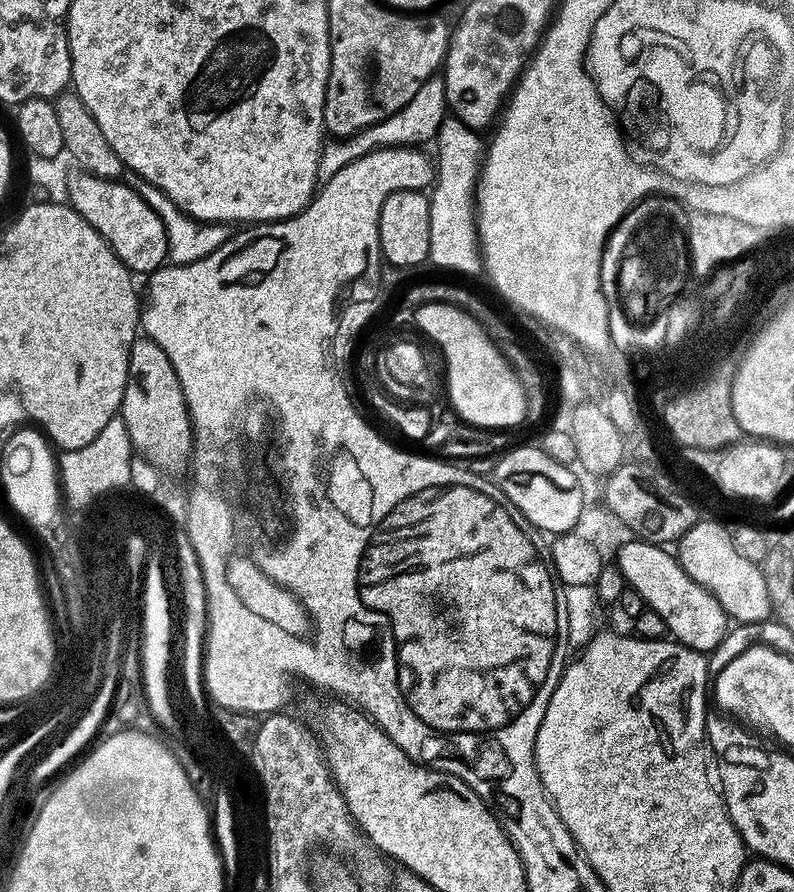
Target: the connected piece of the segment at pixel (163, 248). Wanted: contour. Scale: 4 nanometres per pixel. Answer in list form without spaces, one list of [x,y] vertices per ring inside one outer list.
[[[87,174],[73,175],[67,184],[67,203],[114,250],[133,274],[151,274],[168,260],[167,234],[162,219],[130,186],[120,180],[107,180]]]

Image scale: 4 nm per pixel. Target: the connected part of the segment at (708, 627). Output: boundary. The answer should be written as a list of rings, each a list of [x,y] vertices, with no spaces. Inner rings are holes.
[[[635,538],[618,549],[614,563],[624,575],[625,585],[634,589],[647,607],[662,614],[671,639],[695,652],[709,654],[729,635],[730,618],[722,610],[718,598],[694,582],[694,578],[682,570],[679,559],[668,552],[671,551],[667,547]]]

